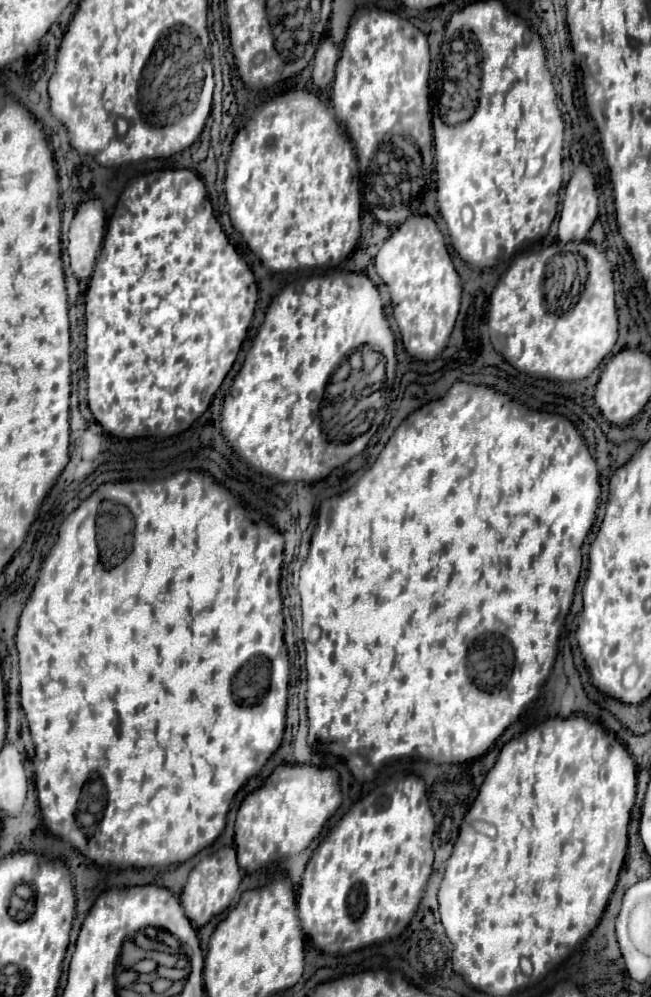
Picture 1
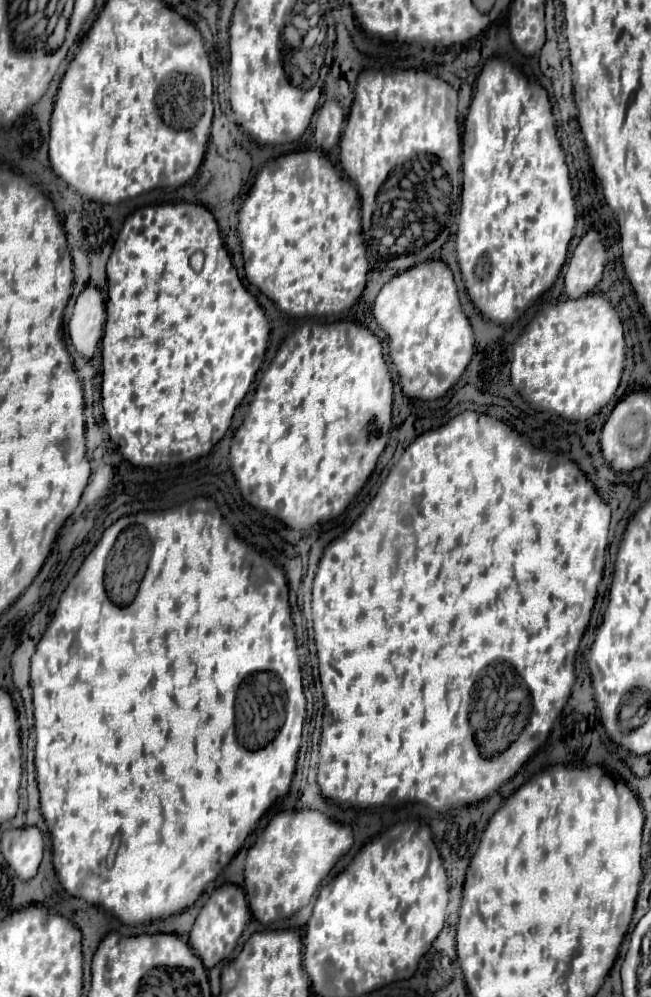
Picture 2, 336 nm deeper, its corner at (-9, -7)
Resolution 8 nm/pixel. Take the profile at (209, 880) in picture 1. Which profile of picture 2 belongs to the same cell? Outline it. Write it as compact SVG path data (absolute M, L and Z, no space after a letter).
M224 883L212 891L212 895L204 903L204 907L200 909L200 913L194 921L194 927L188 935L190 947L202 959L206 969L212 969L216 963L220 963L224 957L228 957L232 953L248 919L250 919L250 909L246 905L244 891L238 885Z

